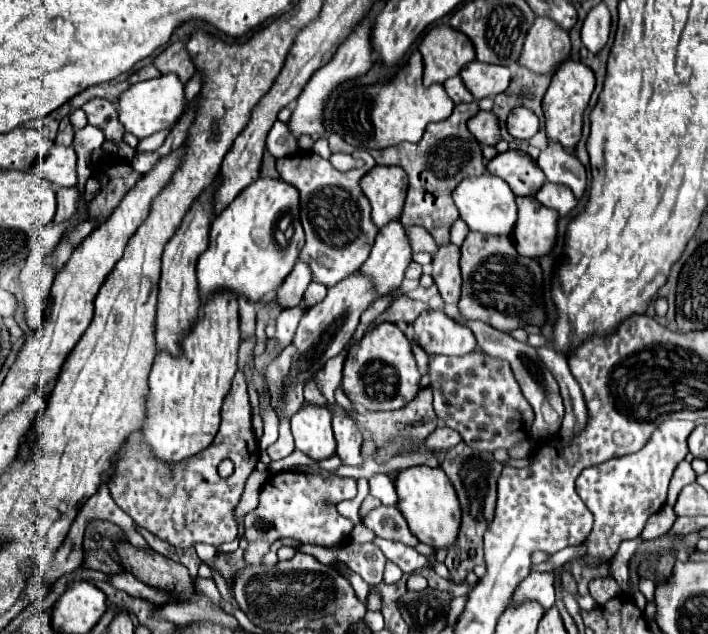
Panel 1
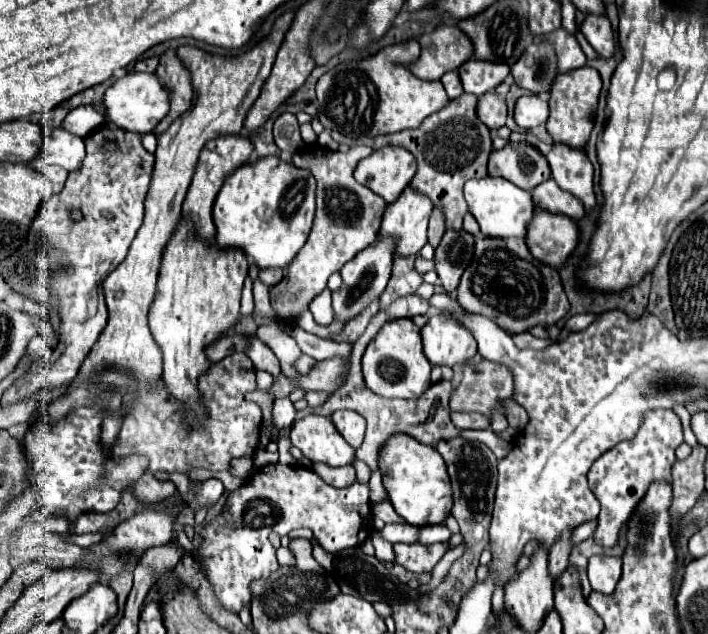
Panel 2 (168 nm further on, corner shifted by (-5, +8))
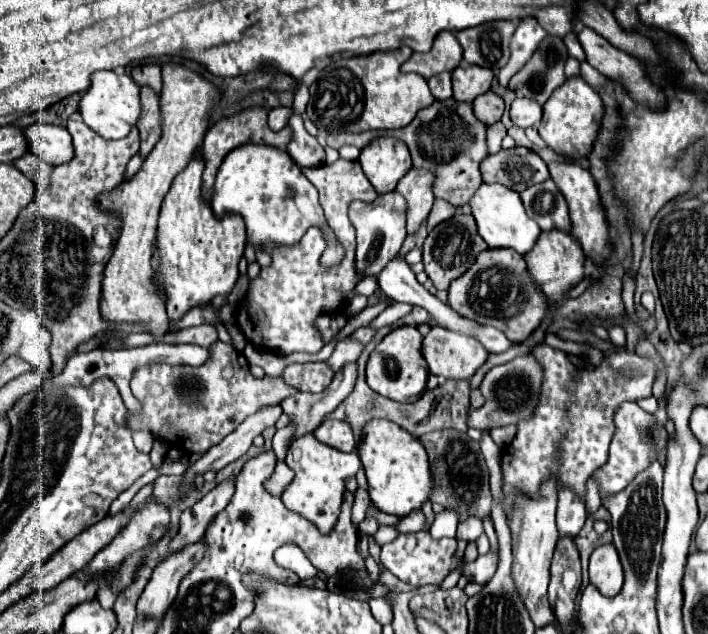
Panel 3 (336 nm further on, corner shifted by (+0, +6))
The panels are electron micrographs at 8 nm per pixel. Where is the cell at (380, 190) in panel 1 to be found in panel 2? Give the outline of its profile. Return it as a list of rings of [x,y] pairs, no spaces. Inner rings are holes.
[[[401,147],[377,149],[355,169],[355,179],[383,197],[387,203],[393,203],[403,193],[413,175],[415,157]]]

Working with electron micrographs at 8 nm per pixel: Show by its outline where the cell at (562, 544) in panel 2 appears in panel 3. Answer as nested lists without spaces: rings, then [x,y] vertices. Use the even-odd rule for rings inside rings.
[[[558,491],[558,513],[556,513],[556,525],[560,531],[560,537],[576,537],[578,531],[584,527],[588,513],[584,499],[576,499],[572,491]]]

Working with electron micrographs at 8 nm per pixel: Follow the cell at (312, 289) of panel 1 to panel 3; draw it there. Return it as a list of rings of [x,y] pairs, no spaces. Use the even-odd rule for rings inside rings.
[[[366,277],[366,279],[362,279],[360,283],[358,283],[358,287],[349,293],[346,296],[347,300],[352,299],[354,295],[366,295],[366,297],[370,297],[374,291],[378,289],[378,283],[376,283],[376,279],[372,279],[372,277]]]

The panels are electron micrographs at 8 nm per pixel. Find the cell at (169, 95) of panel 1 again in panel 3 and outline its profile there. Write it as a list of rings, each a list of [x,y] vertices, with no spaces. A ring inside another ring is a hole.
[[[96,71],[90,79],[90,87],[78,103],[82,121],[108,141],[124,139],[140,117],[140,87],[130,75],[118,75],[114,71]]]

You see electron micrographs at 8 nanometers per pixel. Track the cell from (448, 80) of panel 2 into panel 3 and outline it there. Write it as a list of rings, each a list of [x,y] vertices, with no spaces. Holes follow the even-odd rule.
[[[440,73],[428,79],[428,87],[434,95],[434,99],[448,99],[452,97],[452,83],[450,83],[450,73]]]

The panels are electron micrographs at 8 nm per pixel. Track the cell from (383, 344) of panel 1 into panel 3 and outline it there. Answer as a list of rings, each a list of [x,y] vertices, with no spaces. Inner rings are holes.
[[[410,325],[396,327],[394,331],[390,331],[370,355],[366,367],[366,379],[370,389],[394,401],[416,401],[426,389],[428,381],[428,365],[422,357],[422,339],[424,337],[418,331],[418,327]]]

